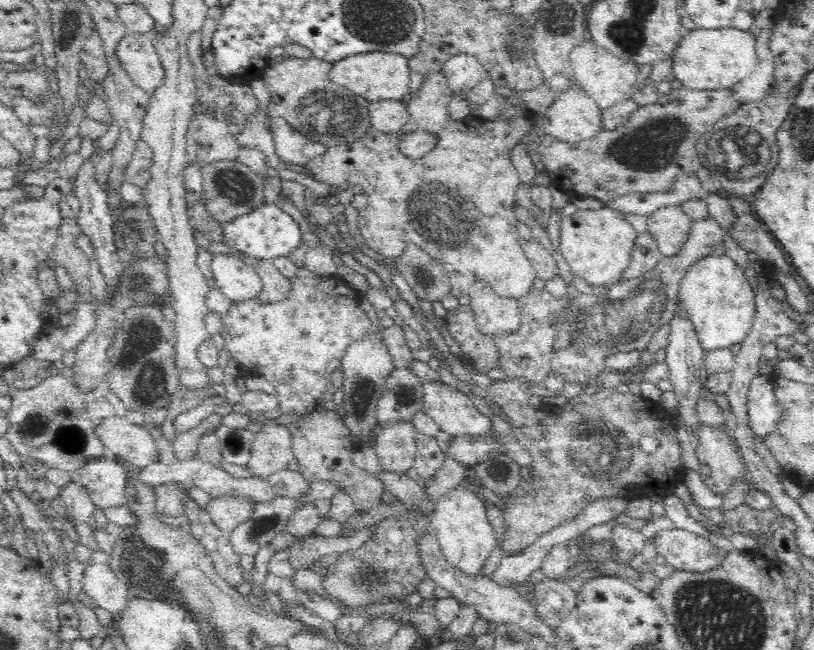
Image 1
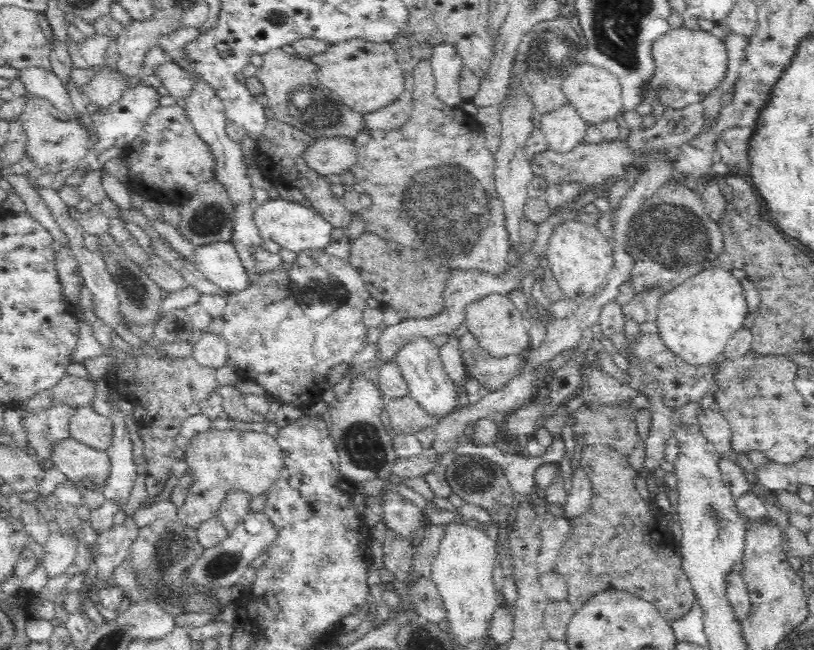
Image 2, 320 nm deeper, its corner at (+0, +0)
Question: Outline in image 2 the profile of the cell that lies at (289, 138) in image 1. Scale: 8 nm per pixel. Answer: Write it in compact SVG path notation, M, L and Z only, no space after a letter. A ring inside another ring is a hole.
M341 137L314 140L302 152L302 157L307 168L326 177L346 173L358 160L353 140Z

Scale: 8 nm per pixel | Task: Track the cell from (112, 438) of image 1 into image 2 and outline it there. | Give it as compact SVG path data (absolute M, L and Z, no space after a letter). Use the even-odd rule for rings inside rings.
M92 405L77 407L70 422L70 434L90 448L106 451L113 440L113 423L98 414Z

